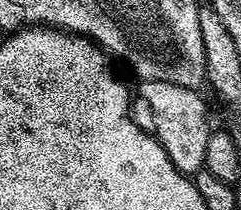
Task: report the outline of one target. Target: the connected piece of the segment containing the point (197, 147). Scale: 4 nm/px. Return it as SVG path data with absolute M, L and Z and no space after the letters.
M146 80L140 85L141 96L149 103L149 112L153 115L153 128L163 150L167 150L167 158L176 168L183 173L192 174L200 172L205 166L205 155L207 154L207 138L211 131L209 125L209 112L205 109L205 100L196 88L184 88L175 86L171 82L159 82L158 80Z

